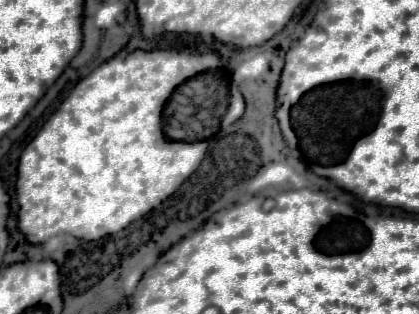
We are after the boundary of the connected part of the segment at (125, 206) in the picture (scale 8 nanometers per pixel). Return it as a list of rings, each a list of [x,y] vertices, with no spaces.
[[[157,49],[133,51],[125,57],[111,57],[91,75],[81,79],[63,105],[47,119],[37,137],[25,147],[19,159],[17,201],[19,229],[37,245],[43,245],[55,235],[73,235],[77,239],[101,239],[125,229],[135,219],[143,217],[169,195],[199,167],[209,143],[207,141],[167,141],[163,137],[161,113],[163,105],[177,85],[197,73],[220,68],[221,55],[215,51],[197,53],[195,49]]]

